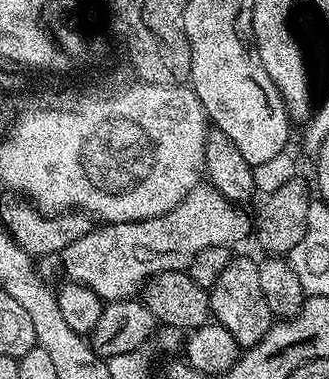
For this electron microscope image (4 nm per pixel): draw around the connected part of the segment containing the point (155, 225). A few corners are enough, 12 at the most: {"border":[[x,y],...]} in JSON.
{"border":[[208,183],[167,214],[95,226],[59,253],[74,284],[128,300],[207,246],[250,235]]}

